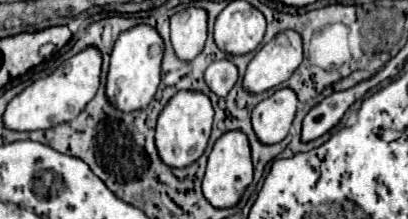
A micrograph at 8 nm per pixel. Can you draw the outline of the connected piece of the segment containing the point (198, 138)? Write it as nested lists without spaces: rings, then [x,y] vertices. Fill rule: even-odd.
[[[181,91],[175,93],[165,109],[161,111],[157,119],[157,135],[155,135],[155,145],[161,155],[161,159],[169,167],[187,167],[193,161],[197,161],[209,141],[211,135],[211,123],[213,123],[213,105],[211,99],[201,93],[201,91]]]

